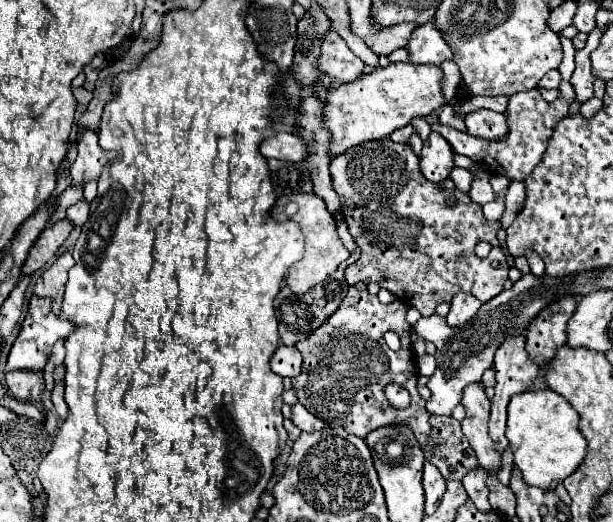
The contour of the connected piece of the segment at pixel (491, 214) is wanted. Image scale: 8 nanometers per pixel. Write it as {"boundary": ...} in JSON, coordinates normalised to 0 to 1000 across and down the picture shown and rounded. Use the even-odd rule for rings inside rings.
{"boundary":[[[806,383],[806,387],[790,391],[790,414],[796,421],[816,421],[819,406],[822,406],[822,387],[816,387],[816,383]]]}

